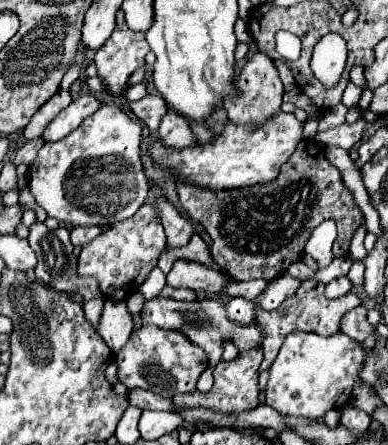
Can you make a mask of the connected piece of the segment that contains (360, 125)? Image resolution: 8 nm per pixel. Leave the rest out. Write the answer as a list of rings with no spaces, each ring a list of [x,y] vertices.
[[[359,119],[353,124],[341,124],[339,128],[335,130],[323,130],[315,136],[315,142],[325,146],[325,148],[331,148],[331,146],[339,146],[343,150],[349,150],[353,146],[353,142],[359,142],[361,140],[361,134],[365,132],[367,128],[367,122],[364,119]]]

